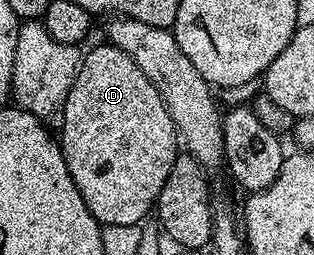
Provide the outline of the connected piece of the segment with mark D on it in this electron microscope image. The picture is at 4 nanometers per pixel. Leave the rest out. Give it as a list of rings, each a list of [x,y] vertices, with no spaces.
[[[107,43],[83,54],[66,99],[64,121],[58,126],[58,140],[70,179],[74,179],[74,187],[78,187],[82,203],[86,203],[90,215],[94,215],[101,226],[140,225],[143,217],[153,212],[166,183],[166,175],[170,175],[170,167],[174,167],[178,156],[176,124],[174,119],[170,119],[170,111],[166,111],[162,95],[158,95],[154,83],[146,79],[142,67],[138,67],[126,51],[118,51],[118,47]]]

